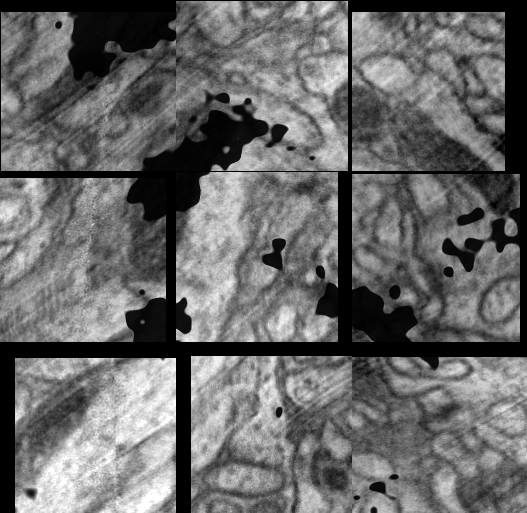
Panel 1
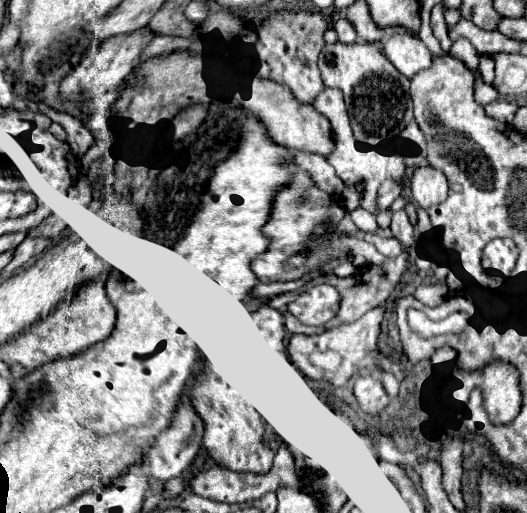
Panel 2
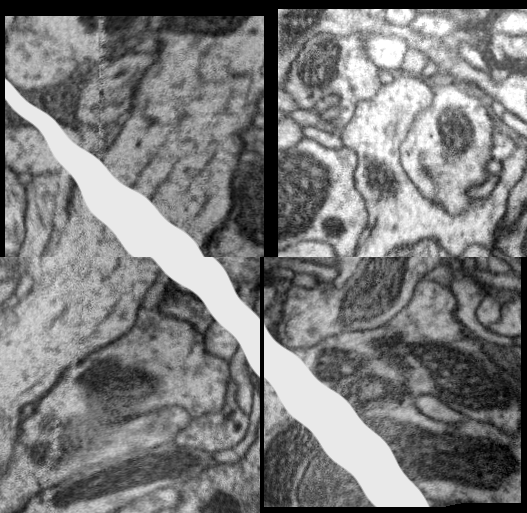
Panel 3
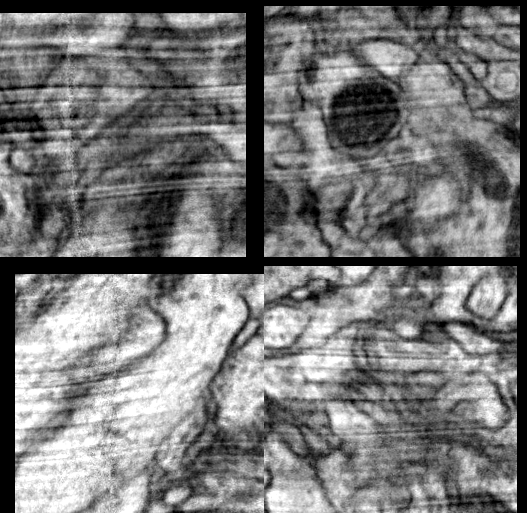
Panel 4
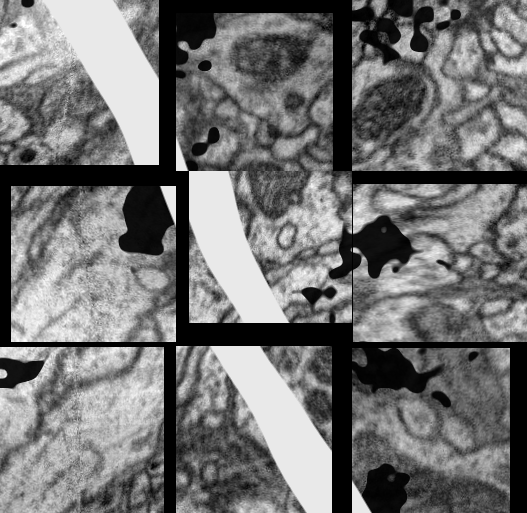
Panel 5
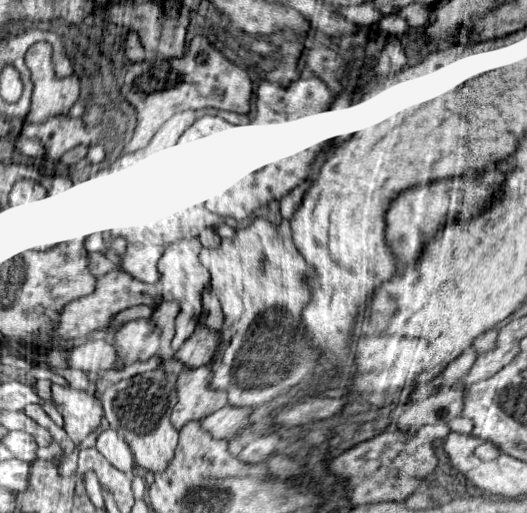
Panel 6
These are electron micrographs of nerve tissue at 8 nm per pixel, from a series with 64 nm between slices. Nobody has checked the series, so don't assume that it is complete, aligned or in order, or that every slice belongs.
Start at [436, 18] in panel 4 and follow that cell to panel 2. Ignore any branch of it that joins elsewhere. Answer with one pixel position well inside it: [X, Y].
[454, 0]

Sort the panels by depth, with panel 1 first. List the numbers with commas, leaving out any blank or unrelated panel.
1, 2, 4, 6, 5, 3

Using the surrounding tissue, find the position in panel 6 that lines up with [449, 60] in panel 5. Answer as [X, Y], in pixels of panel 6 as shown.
[90, 417]

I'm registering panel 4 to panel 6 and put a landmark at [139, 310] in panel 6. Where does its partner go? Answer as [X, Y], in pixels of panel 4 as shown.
[402, 210]

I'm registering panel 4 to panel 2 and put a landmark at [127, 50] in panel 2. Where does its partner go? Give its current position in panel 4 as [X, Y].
[97, 75]

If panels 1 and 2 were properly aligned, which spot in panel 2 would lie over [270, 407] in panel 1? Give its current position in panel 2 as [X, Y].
[241, 414]

